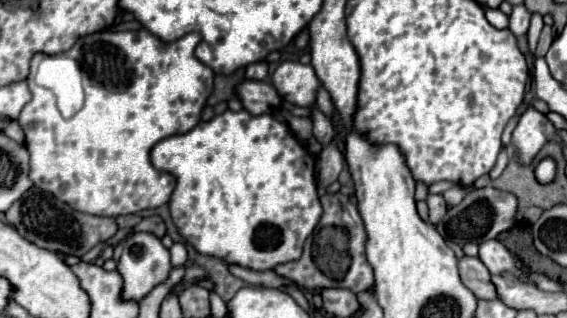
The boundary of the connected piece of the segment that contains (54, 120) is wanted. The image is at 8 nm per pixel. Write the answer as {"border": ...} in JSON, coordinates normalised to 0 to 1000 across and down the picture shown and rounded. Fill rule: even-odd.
{"border":[[[226,94],[226,101],[176,101],[176,107],[159,107],[159,113],[148,113],[148,119],[141,119],[123,157],[101,173],[81,173],[81,176],[116,176],[116,182],[127,182],[127,189],[134,189],[138,201],[141,201],[141,220],[145,220],[145,239],[148,239],[148,340],[141,346],[141,352],[134,352],[123,377],[109,377],[109,365],[106,365],[106,352],[102,352],[102,340],[99,340],[99,321],[95,321],[95,308],[92,308],[92,296],[85,289],[85,283],[78,283],[78,277],[71,277],[71,270],[63,270],[63,258],[60,258],[60,233],[63,233],[63,214],[67,214],[67,189],[74,189],[74,170],[63,170],[60,182],[56,182],[56,208],[53,208],[53,239],[49,239],[49,277],[53,277],[53,289],[56,289],[56,314],[39,340],[39,358],[35,358],[35,396],[39,396],[39,409],[42,409],[42,421],[46,421],[46,465],[49,465],[49,478],[53,478],[53,566],[60,572],[60,585],[67,585],[71,597],[78,597],[78,604],[88,604],[88,610],[95,610],[102,629],[109,629],[109,635],[116,635],[116,642],[123,642],[131,660],[138,660],[138,667],[152,667],[152,673],[166,673],[166,679],[212,679],[212,673],[236,673],[236,667],[247,667],[247,660],[257,660],[257,654],[279,654],[279,648],[286,648],[286,642],[293,642],[296,629],[300,629],[300,616],[303,616],[303,597],[307,597],[307,585],[310,585],[310,560],[300,547],[300,541],[286,541],[286,535],[275,535],[272,522],[268,522],[268,509],[265,509],[265,472],[282,447],[282,440],[289,440],[289,434],[300,434],[300,428],[310,428],[310,421],[328,421],[328,415],[335,415],[349,384],[353,384],[353,358],[356,358],[356,340],[360,340],[360,327],[363,327],[363,314],[367,314],[367,302],[374,296],[374,277],[377,277],[377,226],[374,226],[374,214],[367,214],[363,201],[356,201],[346,176],[342,176],[342,157],[346,157],[346,145],[353,138],[353,107],[349,101],[335,101],[335,107],[328,107],[328,113],[321,113],[317,126],[307,126],[307,132],[289,132],[289,126],[282,126],[279,113],[272,113],[272,107],[265,107],[261,94]]]}

